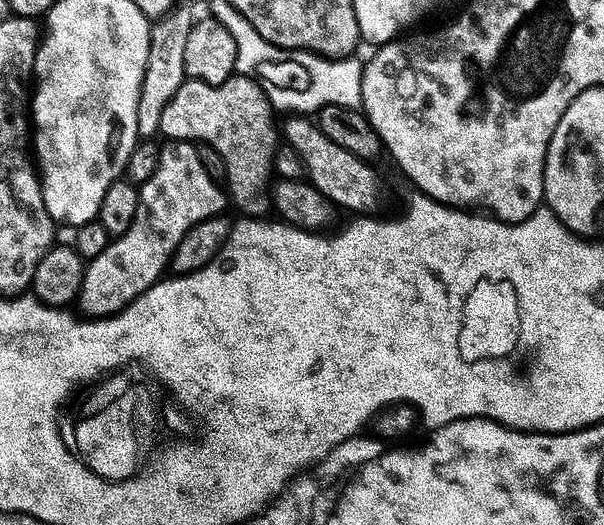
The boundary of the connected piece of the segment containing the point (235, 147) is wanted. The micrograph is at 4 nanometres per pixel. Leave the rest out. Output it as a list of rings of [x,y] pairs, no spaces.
[[[235,75],[216,88],[201,80],[188,80],[170,106],[166,106],[160,136],[168,142],[199,142],[213,148],[228,171],[226,188],[231,203],[233,200],[245,217],[264,218],[270,212],[272,167],[276,164],[280,140],[282,144],[282,132],[276,129],[276,119],[278,113],[267,91],[250,78]]]

